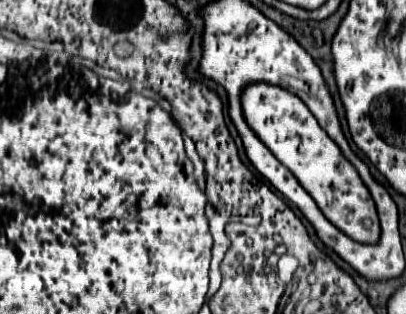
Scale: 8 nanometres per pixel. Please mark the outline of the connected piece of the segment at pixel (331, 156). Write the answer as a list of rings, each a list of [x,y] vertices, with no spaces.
[[[269,84],[247,86],[243,90],[241,104],[245,120],[253,132],[257,132],[261,142],[277,156],[277,160],[293,172],[299,184],[317,202],[325,218],[353,240],[375,244],[381,232],[375,202],[353,164],[341,154],[339,146],[331,142],[309,108],[299,98],[295,98],[295,94]]]

